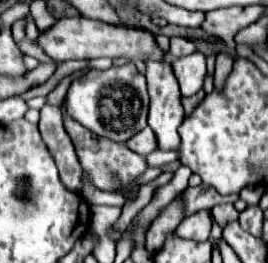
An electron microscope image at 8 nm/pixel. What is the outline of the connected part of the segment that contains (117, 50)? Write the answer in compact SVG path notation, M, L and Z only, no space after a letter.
M83 16L61 18L55 22L51 30L39 36L37 40L45 54L49 54L55 62L63 60L89 60L89 58L127 58L127 60L159 60L167 62L167 52L159 48L155 36L147 30L129 28L125 24L107 24L101 20L91 20Z

